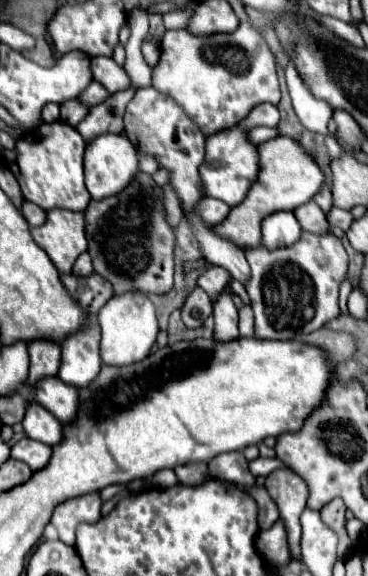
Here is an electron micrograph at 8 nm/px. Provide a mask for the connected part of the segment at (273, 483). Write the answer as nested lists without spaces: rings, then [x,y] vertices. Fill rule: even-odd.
[[[281,467],[281,469],[275,469],[273,473],[269,473],[269,477],[265,479],[265,489],[269,491],[271,499],[277,503],[279,513],[285,521],[291,557],[299,559],[301,557],[301,551],[299,551],[299,537],[301,537],[299,517],[301,517],[301,511],[305,509],[305,503],[309,497],[309,491],[307,491],[309,487],[293,469]]]

